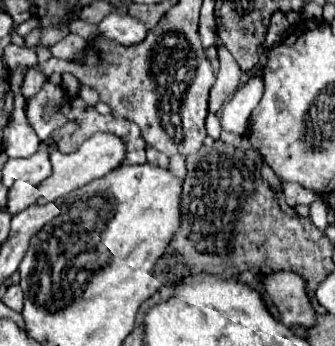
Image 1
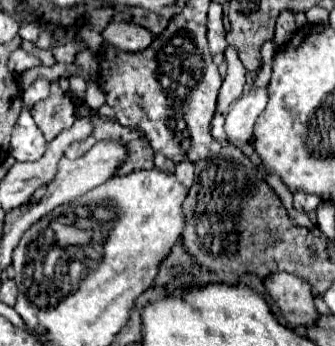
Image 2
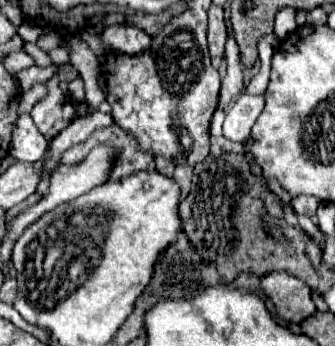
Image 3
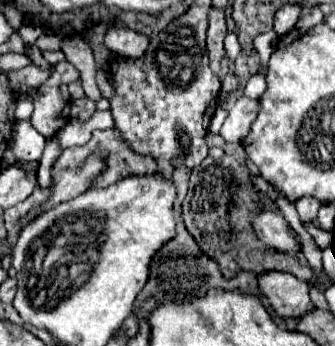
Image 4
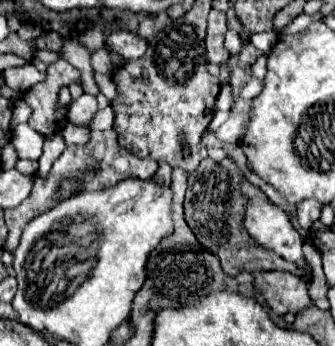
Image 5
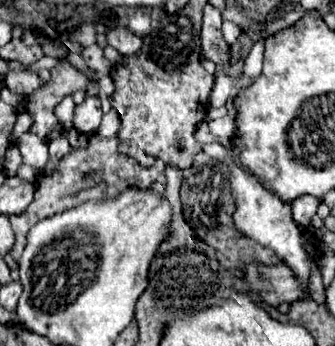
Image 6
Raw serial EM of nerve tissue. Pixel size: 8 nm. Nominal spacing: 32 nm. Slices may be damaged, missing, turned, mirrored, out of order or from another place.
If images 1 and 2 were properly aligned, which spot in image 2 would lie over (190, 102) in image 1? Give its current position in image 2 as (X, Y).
(197, 106)

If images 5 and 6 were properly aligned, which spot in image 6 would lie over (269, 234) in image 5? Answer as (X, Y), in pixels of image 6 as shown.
(264, 228)

